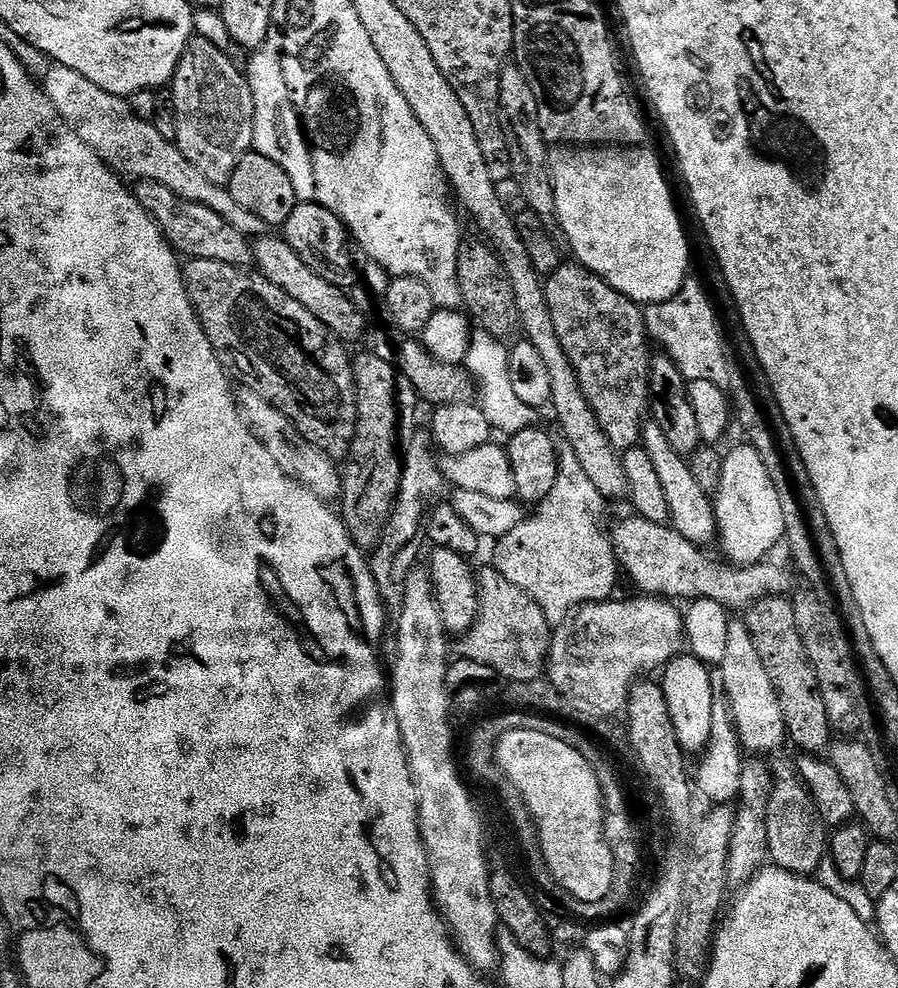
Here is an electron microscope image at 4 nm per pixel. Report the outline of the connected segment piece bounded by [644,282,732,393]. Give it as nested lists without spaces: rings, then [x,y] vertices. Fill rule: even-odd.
[[[685,283],[686,298],[676,297],[668,300],[672,306],[668,312],[665,304],[649,304],[644,312],[644,323],[648,325],[648,335],[653,341],[661,344],[663,351],[676,363],[685,381],[714,382],[722,391],[728,393],[728,380],[732,380],[732,372],[728,372],[728,360],[724,360],[724,348],[720,348],[720,338],[716,336],[716,326],[720,323],[716,308],[710,297],[704,293],[700,284]],[[674,306],[676,308],[674,312]]]

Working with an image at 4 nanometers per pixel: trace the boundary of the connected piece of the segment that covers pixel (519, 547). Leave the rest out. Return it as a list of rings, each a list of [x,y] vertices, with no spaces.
[[[563,438],[555,441],[556,461],[558,462],[558,478],[554,482],[554,490],[550,490],[547,500],[539,505],[536,517],[525,519],[524,522],[502,538],[495,541],[496,571],[506,578],[518,590],[522,590],[540,607],[541,614],[548,619],[549,625],[559,626],[569,619],[585,604],[598,604],[613,595],[616,588],[616,572],[618,576],[618,561],[614,540],[611,535],[604,536],[600,528],[588,528],[584,520],[575,520],[568,508],[592,508],[602,500],[600,491],[590,482],[586,470],[582,470],[582,462],[578,462],[578,454],[574,454],[574,446]]]

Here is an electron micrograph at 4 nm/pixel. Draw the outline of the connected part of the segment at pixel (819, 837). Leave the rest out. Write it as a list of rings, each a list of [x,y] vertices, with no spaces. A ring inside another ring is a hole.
[[[803,786],[786,788],[770,809],[768,855],[771,863],[788,872],[808,876],[815,873],[826,859],[829,844],[830,836],[826,825],[820,819],[816,804],[808,795],[808,789]]]

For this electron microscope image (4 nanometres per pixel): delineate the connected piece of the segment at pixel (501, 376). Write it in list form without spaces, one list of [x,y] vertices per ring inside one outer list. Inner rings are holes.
[[[473,331],[470,336],[471,344],[466,361],[466,371],[474,385],[474,392],[480,395],[478,407],[482,414],[486,414],[486,422],[489,429],[505,432],[505,437],[511,438],[533,427],[537,423],[537,411],[526,406],[518,398],[512,381],[510,352],[507,347],[503,348],[501,341],[489,332]]]

